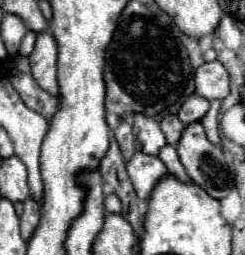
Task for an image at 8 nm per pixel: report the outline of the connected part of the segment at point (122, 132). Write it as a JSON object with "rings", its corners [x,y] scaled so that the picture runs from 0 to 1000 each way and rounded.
{"rings":[[[494,459],[494,482],[478,490],[478,506],[461,514],[461,537],[478,545],[486,576],[494,576],[494,600],[502,600],[502,624],[527,631],[535,608],[559,592],[551,576],[551,553],[543,553],[543,529],[535,529],[535,475]]]}

